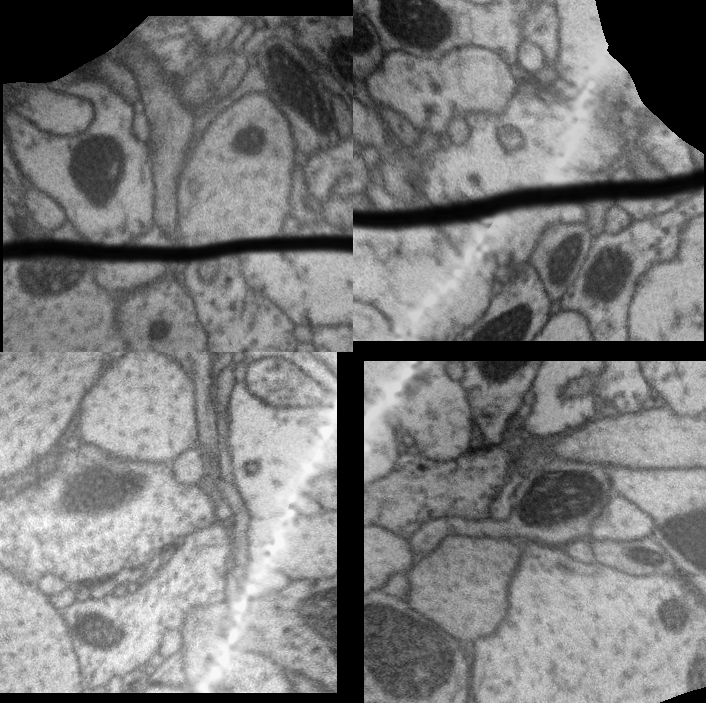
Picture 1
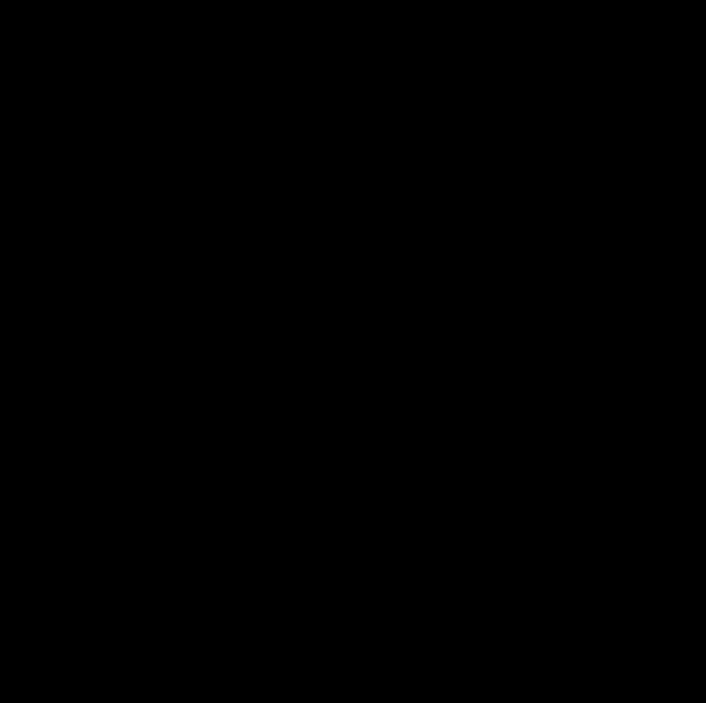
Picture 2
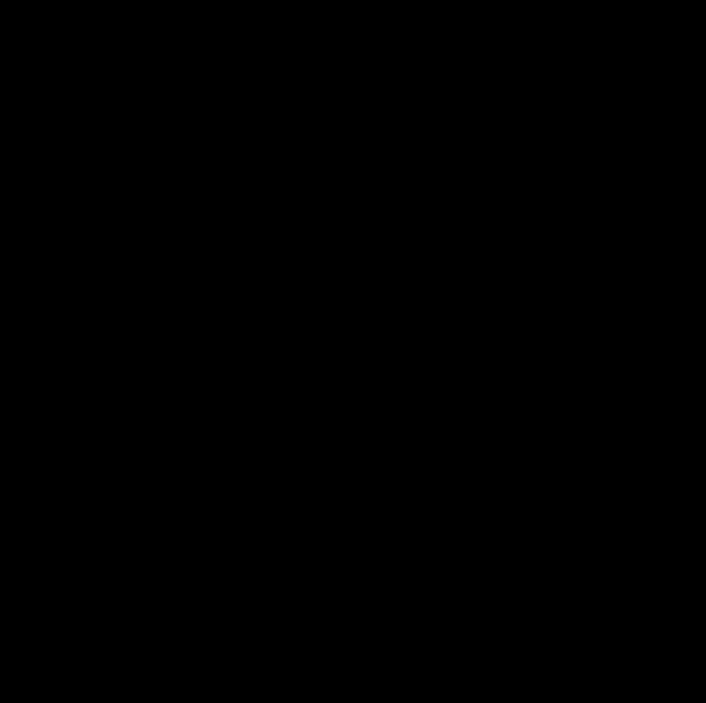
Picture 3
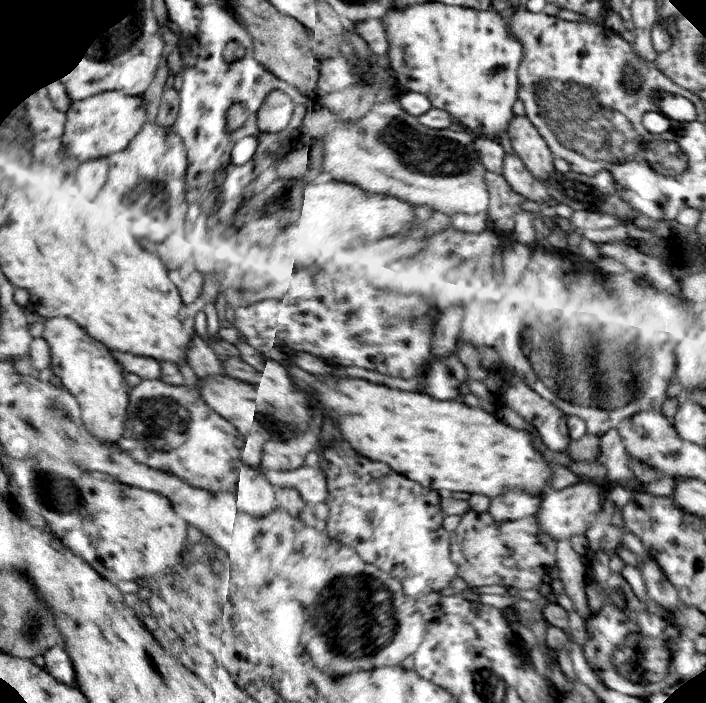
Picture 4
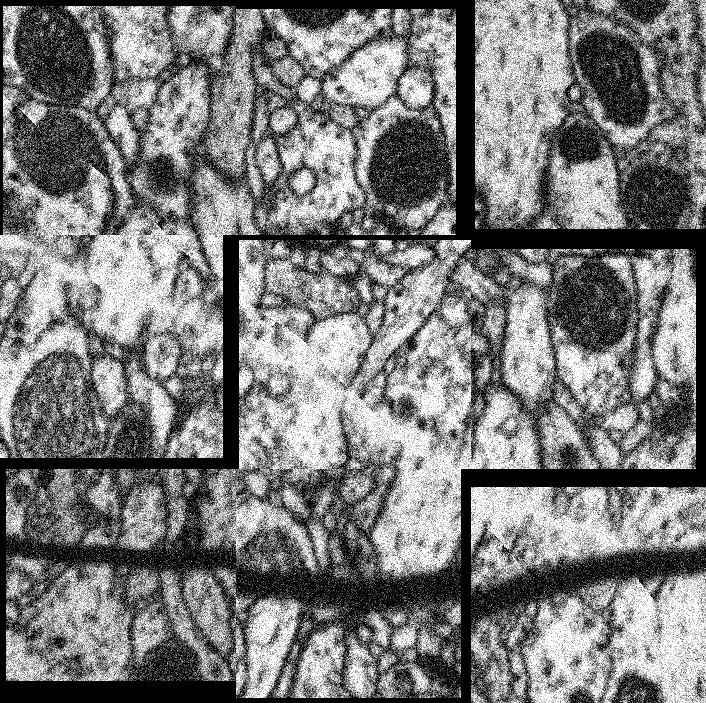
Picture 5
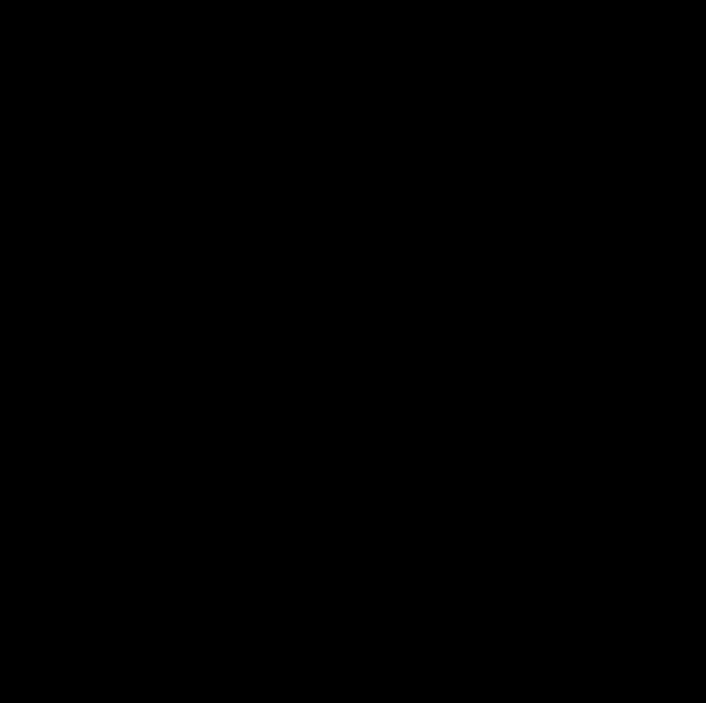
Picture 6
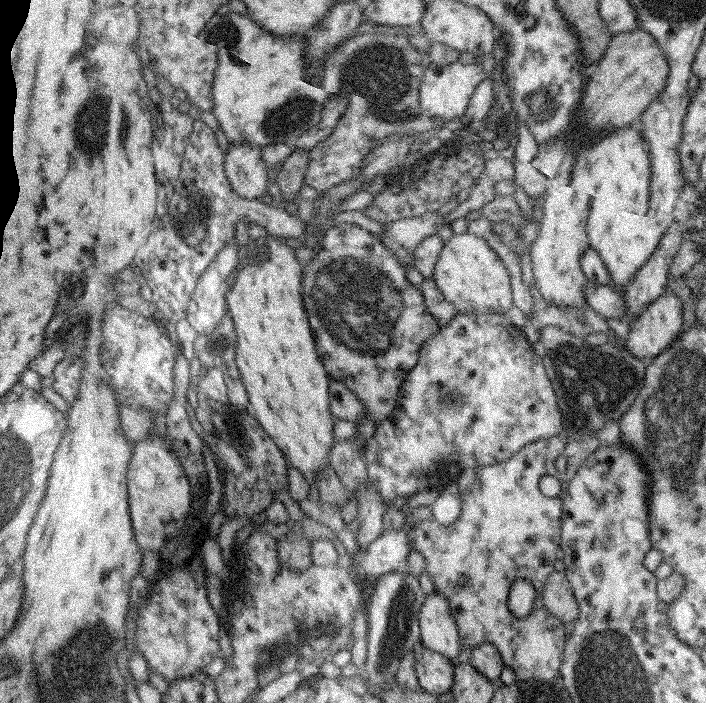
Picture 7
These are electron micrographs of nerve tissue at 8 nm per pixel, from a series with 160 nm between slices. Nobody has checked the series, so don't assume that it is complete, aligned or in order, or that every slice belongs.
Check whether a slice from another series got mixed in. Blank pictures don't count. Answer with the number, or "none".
1

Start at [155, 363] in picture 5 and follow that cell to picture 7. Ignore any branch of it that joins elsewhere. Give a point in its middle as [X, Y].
[579, 323]

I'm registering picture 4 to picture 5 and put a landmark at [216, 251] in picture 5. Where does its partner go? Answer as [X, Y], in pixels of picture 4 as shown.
[379, 72]

